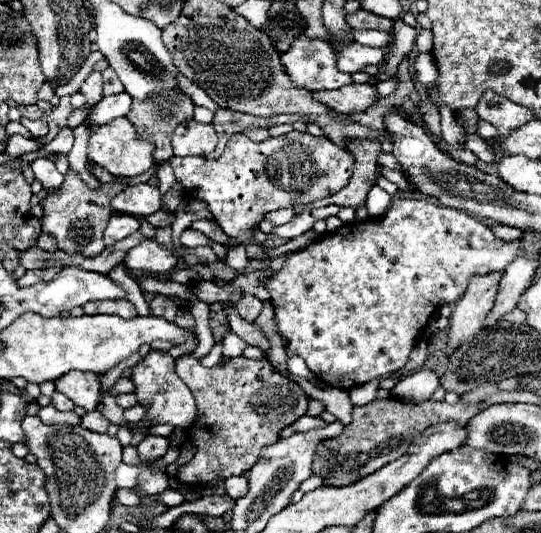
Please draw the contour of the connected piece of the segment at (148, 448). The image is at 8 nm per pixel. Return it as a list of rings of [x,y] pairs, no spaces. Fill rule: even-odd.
[[[147,436],[139,446],[137,452],[143,460],[155,460],[165,456],[165,452],[169,450],[169,440],[163,436]]]

